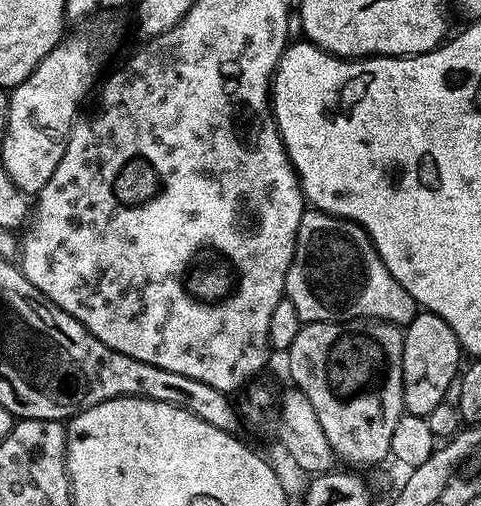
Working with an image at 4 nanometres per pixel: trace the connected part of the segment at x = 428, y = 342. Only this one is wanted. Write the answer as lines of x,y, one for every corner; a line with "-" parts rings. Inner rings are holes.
421,310
403,328
404,348
402,349
402,397
404,410
409,415
427,417
443,402
450,381
461,370
462,348
454,329
432,311

